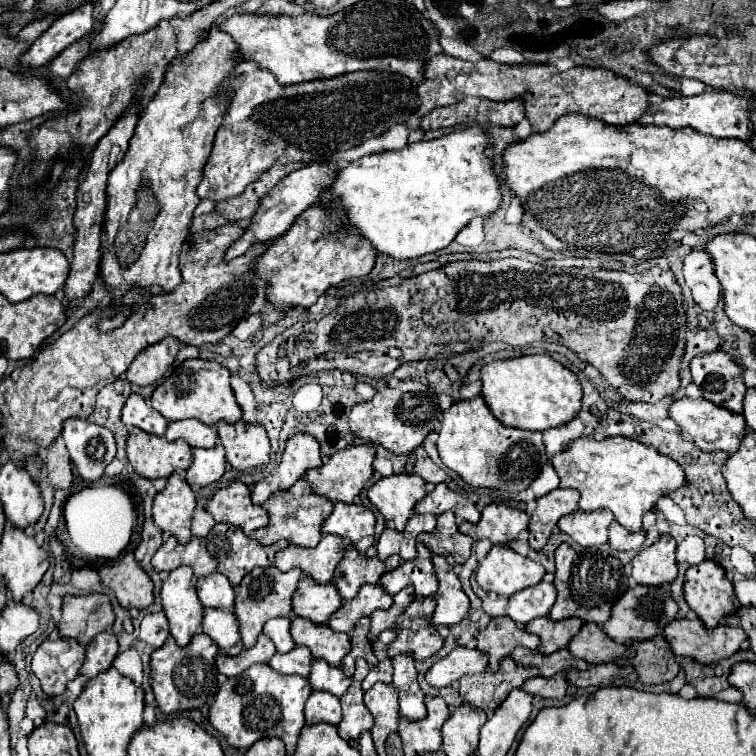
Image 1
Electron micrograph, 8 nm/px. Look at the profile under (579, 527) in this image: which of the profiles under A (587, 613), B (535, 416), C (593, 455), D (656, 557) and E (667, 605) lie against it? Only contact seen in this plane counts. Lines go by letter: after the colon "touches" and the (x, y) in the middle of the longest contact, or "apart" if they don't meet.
A: touches (587, 547)
B: apart
C: touches (599, 509)
D: apart
E: apart

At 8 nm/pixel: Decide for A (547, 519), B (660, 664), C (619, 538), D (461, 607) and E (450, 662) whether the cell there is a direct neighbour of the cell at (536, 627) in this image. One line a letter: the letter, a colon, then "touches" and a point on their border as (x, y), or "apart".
A: apart
B: apart
C: apart
D: apart
E: apart

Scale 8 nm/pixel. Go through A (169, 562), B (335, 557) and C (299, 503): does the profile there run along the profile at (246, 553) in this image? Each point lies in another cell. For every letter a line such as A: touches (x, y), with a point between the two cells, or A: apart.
A: touches (211, 554)
B: touches (277, 552)
C: touches (271, 544)

